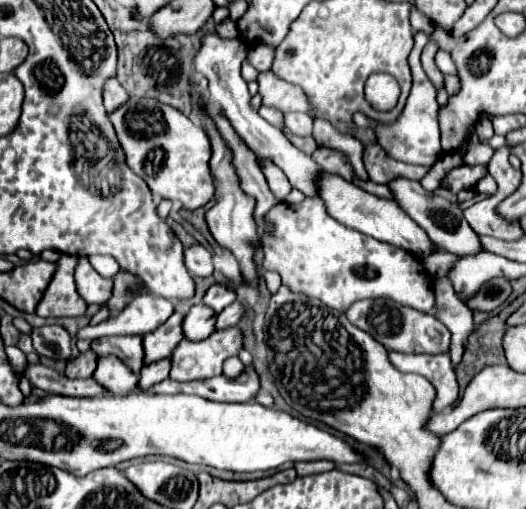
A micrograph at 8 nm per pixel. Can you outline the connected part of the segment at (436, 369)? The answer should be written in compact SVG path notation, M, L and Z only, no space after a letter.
M390 351L388 359L394 367L398 367L398 371L418 373L436 387L436 401L434 401L436 413L456 403L458 381L448 355L404 355L398 351Z

